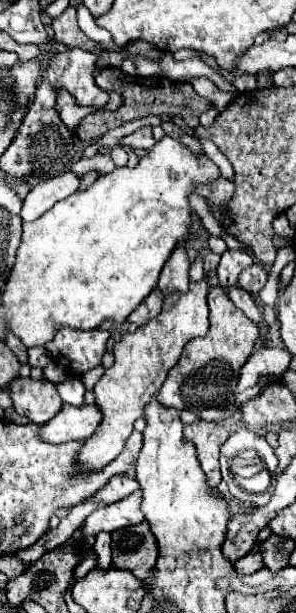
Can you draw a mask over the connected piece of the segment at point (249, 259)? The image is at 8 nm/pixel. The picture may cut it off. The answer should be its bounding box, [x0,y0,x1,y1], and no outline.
[217,251,255,289]

